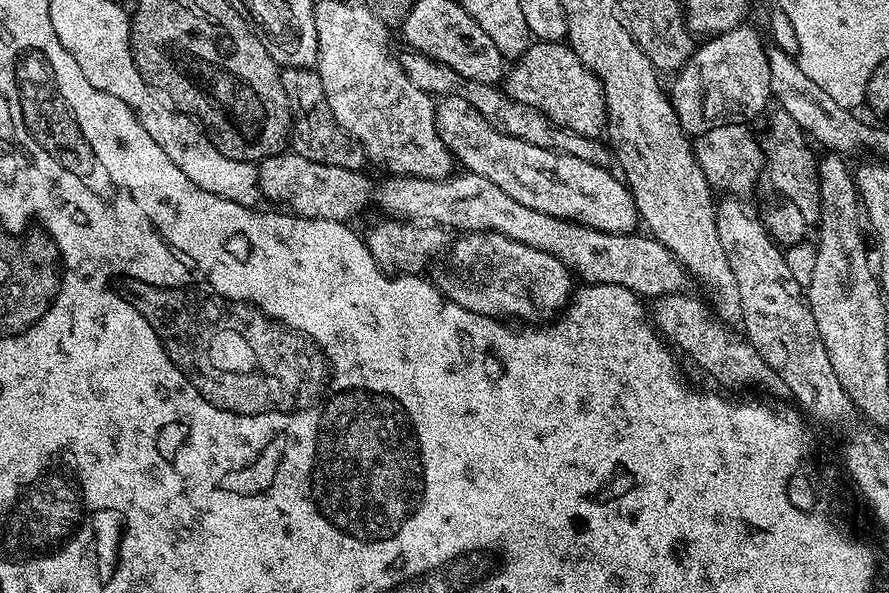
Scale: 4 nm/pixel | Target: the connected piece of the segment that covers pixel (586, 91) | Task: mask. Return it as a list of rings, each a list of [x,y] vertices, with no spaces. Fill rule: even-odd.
[[[532,42],[507,69],[503,91],[519,104],[548,117],[559,128],[568,128],[579,136],[599,137],[608,122],[608,107],[600,80],[574,54],[566,42]]]

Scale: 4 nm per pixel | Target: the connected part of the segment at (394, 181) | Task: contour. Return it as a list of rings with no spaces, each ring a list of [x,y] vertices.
[[[464,170],[459,174],[447,176],[444,180],[423,180],[417,176],[399,174],[388,178],[380,188],[380,208],[385,217],[403,218],[408,222],[431,222],[445,230],[453,230],[463,234],[466,232],[497,232],[503,236],[514,238],[526,246],[534,246],[534,250],[542,250],[550,254],[569,268],[577,277],[581,276],[584,284],[613,284],[629,288],[641,298],[666,298],[675,292],[688,292],[690,277],[688,272],[674,258],[674,254],[662,242],[653,240],[651,235],[625,234],[622,232],[599,232],[597,228],[577,226],[565,222],[561,217],[542,214],[542,210],[530,210],[530,206],[522,206],[522,202],[514,202],[506,190],[494,186],[490,178],[482,178],[478,174]]]

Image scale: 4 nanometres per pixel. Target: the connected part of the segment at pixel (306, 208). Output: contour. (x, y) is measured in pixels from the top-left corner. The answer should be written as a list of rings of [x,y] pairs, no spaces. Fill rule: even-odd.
[[[281,150],[259,161],[256,173],[261,197],[280,204],[276,206],[287,206],[297,216],[348,222],[372,200],[372,184],[363,171],[351,172],[342,166],[310,162],[310,158],[302,158],[291,150]]]

